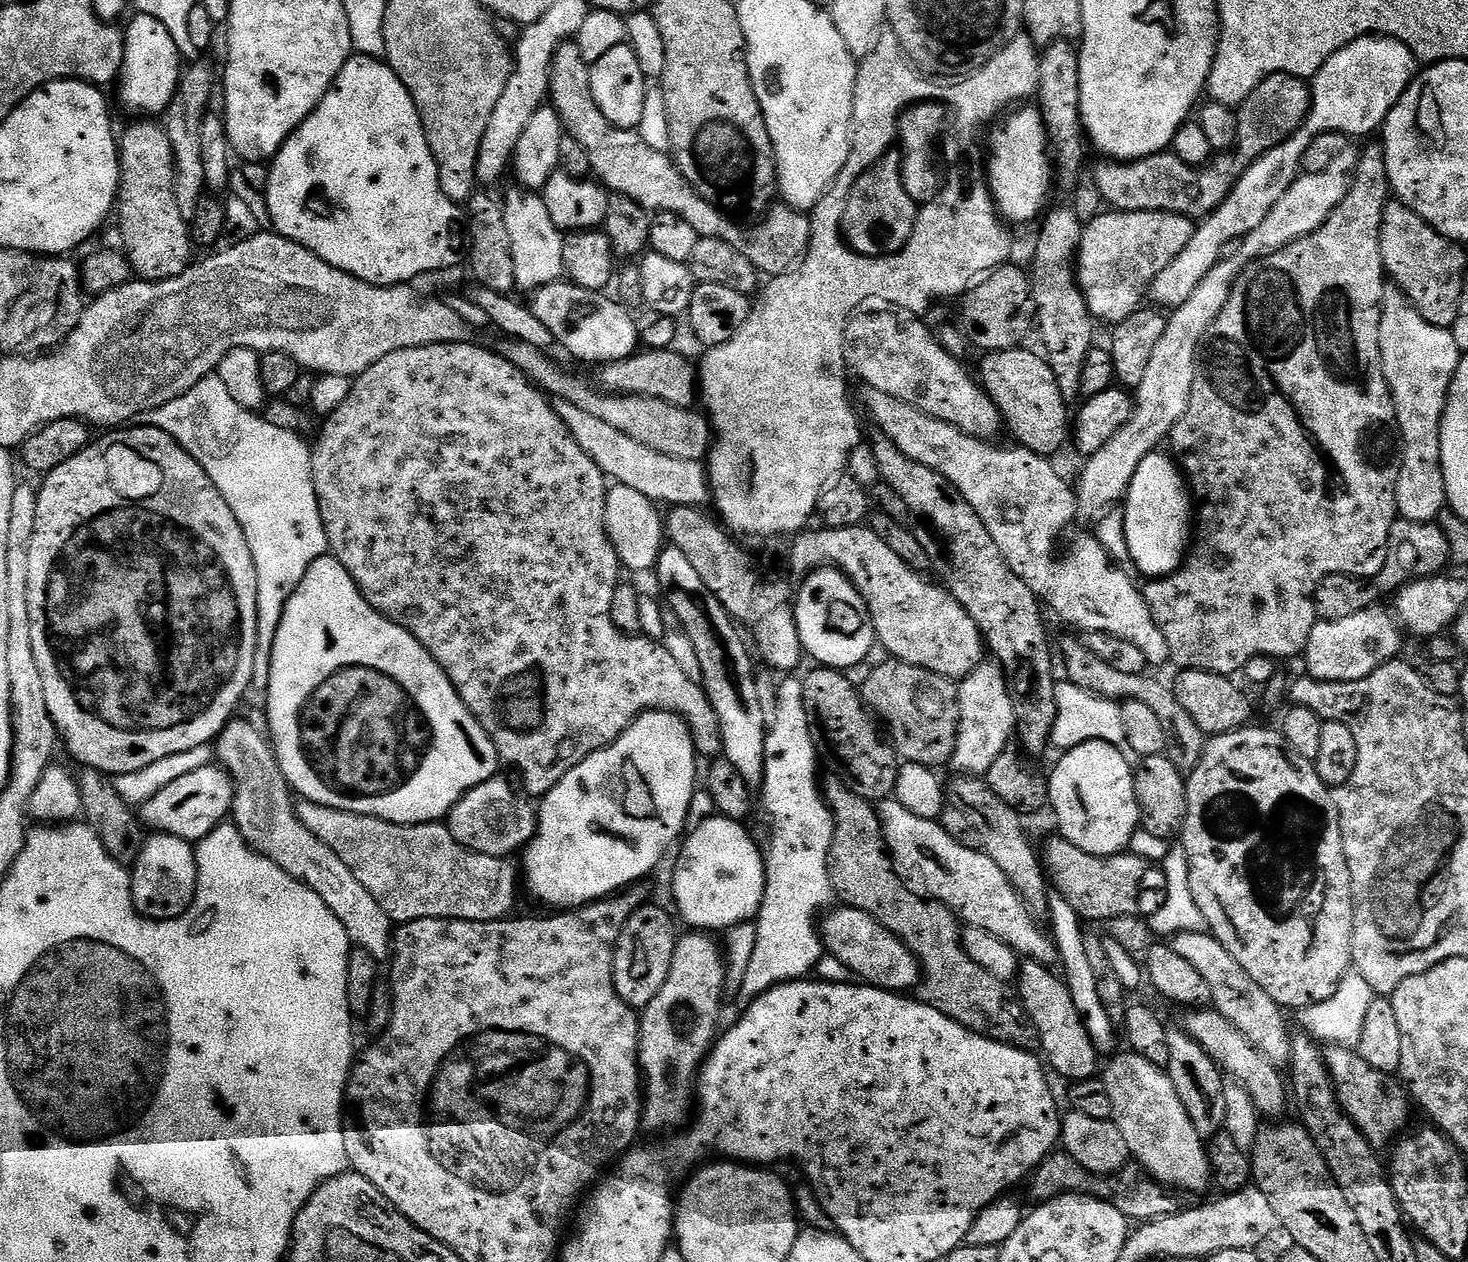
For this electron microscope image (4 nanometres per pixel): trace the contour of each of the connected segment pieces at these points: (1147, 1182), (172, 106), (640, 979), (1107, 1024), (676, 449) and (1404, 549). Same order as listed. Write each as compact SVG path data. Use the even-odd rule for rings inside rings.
M1063 1150L1053 1151L1040 1163L1030 1177L1031 1184L1033 1201L1053 1200L1065 1194L1087 1194L1114 1206L1129 1222L1147 1222L1173 1216L1182 1208L1182 1204L1171 1196L1173 1193L1140 1166L1129 1166L1115 1176L1093 1176Z
M197 59L183 69L180 82L176 86L174 98L168 104L167 112L163 113L162 123L170 142L174 146L174 166L176 167L176 197L178 210L182 218L191 221L194 210L198 210L198 202L205 199L206 166L202 166L202 122L209 115L208 103L212 100L212 91L218 88L218 72L206 61Z
M645 904L623 926L616 943L614 982L622 1002L626 1002L631 1008L643 1010L650 1002L654 1002L658 990L662 990L666 982L666 974L670 974L678 939L673 921L675 922L673 915L660 909L658 905Z
M1053 891L1048 897L1046 920L1052 923L1050 935L1060 955L1059 967L1064 967L1062 979L1064 985L1070 990L1070 998L1074 998L1074 1007L1078 1009L1078 1014L1082 1014L1086 1034L1090 1034L1090 1042L1094 1042L1094 1050L1100 1053L1101 1057L1111 1057L1118 1048L1116 1047L1118 1025L1110 1022L1110 1014L1106 1014L1106 1006L1102 1006L1102 1001L1098 998L1098 985L1094 979L1094 970L1090 967L1086 955L1086 942L1084 941L1086 932L1085 929L1080 929L1082 927L1080 916L1074 910L1074 906L1070 906L1060 894Z
M512 342L507 346L508 361L518 366L518 370L527 374L529 380L543 389L549 397L572 402L574 406L587 410L593 418L622 430L622 434L630 434L634 442L642 442L642 446L658 450L658 454L670 454L670 458L698 461L707 457L714 443L714 433L703 411L679 408L670 402L662 402L649 396L613 396L611 392L601 392L599 387L591 383L588 385L576 376L567 376L554 361L547 360L544 357L547 355L539 348L519 342Z
M1399 518L1392 524L1390 538L1388 539L1388 562L1379 576L1371 577L1367 580L1364 578L1353 578L1351 576L1327 576L1318 586L1316 591L1316 614L1322 620L1337 620L1338 618L1350 618L1360 613L1362 610L1373 607L1388 591L1393 591L1392 583L1397 580L1397 585L1413 584L1416 580L1425 580L1428 576L1435 576L1445 571L1444 567L1449 567L1448 559L1449 546L1446 542L1446 536L1442 534L1439 523L1419 524L1409 520Z

